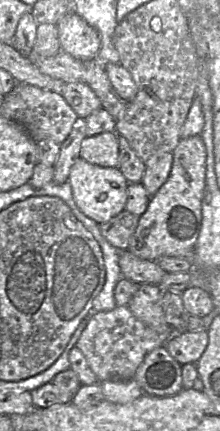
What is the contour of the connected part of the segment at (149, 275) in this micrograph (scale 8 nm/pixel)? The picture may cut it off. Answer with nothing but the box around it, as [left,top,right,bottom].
[120,249,167,285]

